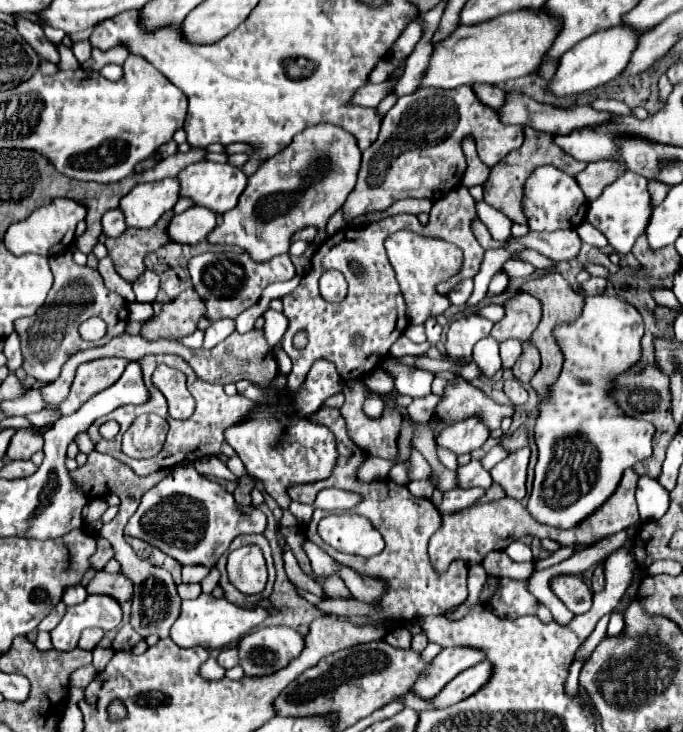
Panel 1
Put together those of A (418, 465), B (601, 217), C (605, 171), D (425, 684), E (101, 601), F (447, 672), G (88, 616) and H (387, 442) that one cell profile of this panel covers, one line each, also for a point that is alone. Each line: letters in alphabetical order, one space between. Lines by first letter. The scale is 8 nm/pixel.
A
B
C
D F
E G
H

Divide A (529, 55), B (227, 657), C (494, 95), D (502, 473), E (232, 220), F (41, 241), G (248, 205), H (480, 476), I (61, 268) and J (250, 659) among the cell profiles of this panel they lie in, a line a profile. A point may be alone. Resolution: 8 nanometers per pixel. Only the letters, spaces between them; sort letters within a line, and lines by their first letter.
A
B
C
D
E G
F
H
I
J

